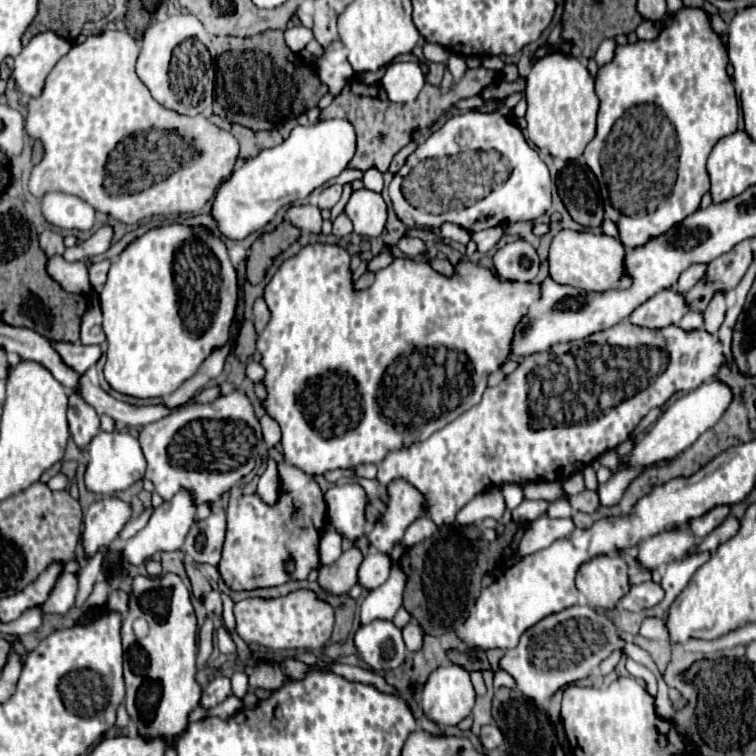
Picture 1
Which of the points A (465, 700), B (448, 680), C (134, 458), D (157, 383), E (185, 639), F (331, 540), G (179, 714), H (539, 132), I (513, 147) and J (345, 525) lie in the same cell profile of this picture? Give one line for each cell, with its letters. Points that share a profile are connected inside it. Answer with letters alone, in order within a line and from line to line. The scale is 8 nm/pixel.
A B
C
D
E G
F
H
I
J

